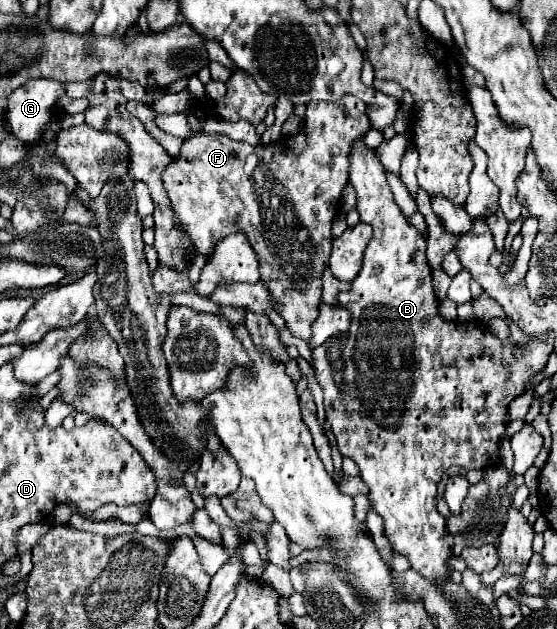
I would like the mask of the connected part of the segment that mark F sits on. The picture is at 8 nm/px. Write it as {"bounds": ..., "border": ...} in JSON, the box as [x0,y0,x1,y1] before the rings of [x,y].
{"bounds":[163,95,371,339],"border":[[[343,95],[339,101],[311,101],[307,103],[305,107],[305,125],[303,129],[293,135],[293,137],[285,137],[285,145],[279,143],[279,147],[275,145],[261,145],[261,147],[251,147],[247,143],[239,143],[239,141],[231,141],[229,137],[225,135],[207,135],[207,133],[193,133],[189,139],[183,141],[181,145],[181,151],[179,151],[179,157],[173,157],[171,163],[165,167],[163,171],[163,187],[169,195],[169,201],[171,201],[171,207],[173,207],[173,217],[179,221],[181,229],[191,237],[195,249],[203,255],[209,255],[213,251],[213,247],[227,235],[235,233],[235,231],[241,231],[247,235],[249,243],[253,245],[257,257],[259,257],[259,263],[261,263],[261,279],[267,281],[269,285],[269,291],[273,293],[273,297],[279,301],[279,313],[281,317],[287,321],[287,327],[293,335],[301,337],[301,339],[309,339],[311,337],[311,323],[317,319],[317,313],[319,313],[319,305],[321,305],[321,273],[323,273],[323,267],[329,259],[329,251],[331,251],[331,221],[333,221],[333,215],[337,211],[337,203],[339,203],[339,197],[341,197],[341,191],[343,187],[347,185],[347,179],[349,179],[349,151],[351,151],[351,139],[355,139],[355,135],[365,135],[367,131],[371,129],[371,123],[369,123],[369,117],[367,117],[367,107],[361,99],[353,97],[353,95]]]}

